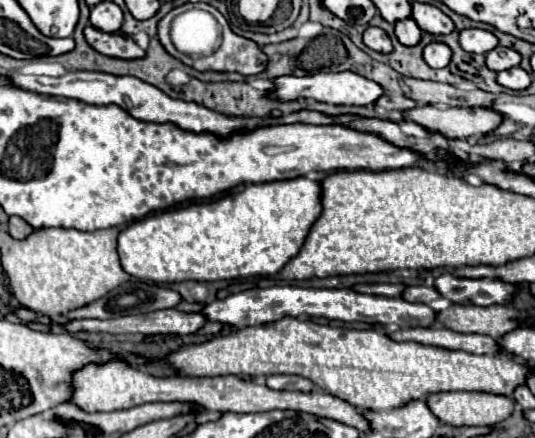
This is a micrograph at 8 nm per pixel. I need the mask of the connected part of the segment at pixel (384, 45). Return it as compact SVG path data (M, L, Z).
M370 26L366 32L364 32L364 44L376 52L384 52L388 54L392 50L392 42L390 38L386 36L386 32L382 28L376 28L376 26Z

